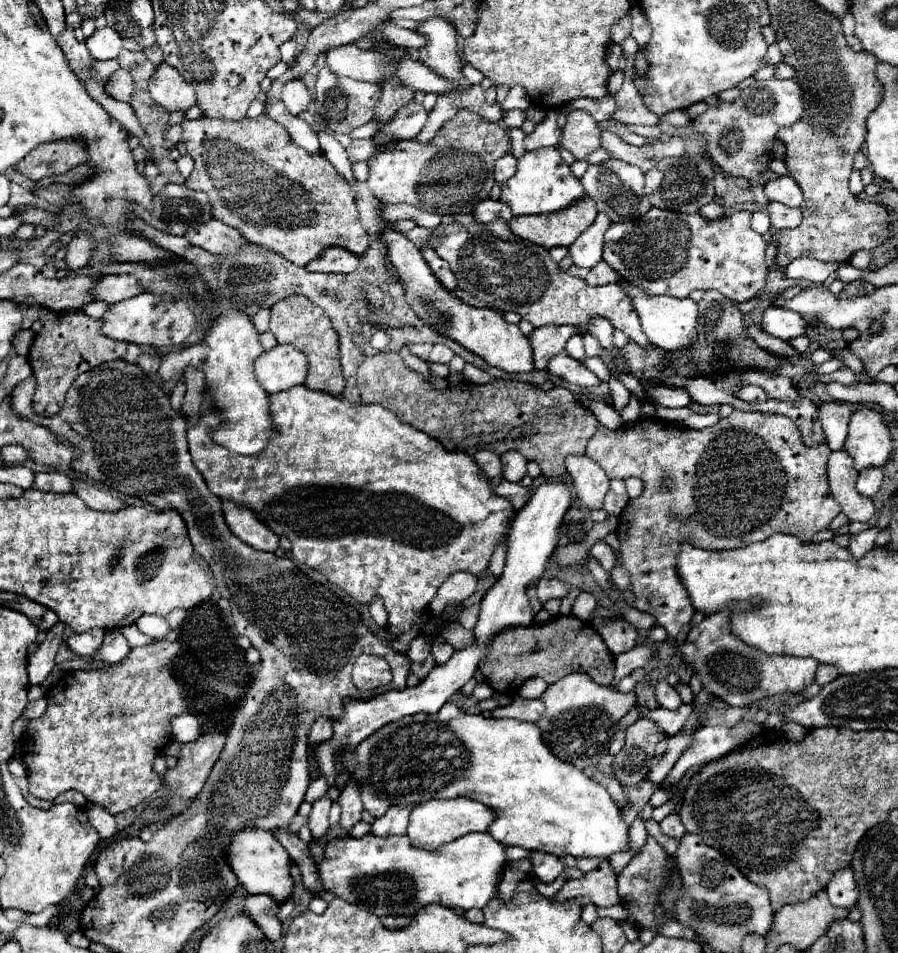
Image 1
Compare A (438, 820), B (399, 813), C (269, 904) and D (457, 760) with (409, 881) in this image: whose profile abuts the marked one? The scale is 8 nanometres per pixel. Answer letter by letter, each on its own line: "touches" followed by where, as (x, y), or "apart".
A: touches (443, 843)
B: touches (387, 835)
C: apart
D: touches (495, 839)

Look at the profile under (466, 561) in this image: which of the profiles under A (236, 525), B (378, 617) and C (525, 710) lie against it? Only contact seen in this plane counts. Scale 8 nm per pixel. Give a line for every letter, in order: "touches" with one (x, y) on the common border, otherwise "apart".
A: touches (254, 515)
B: touches (384, 609)
C: apart

